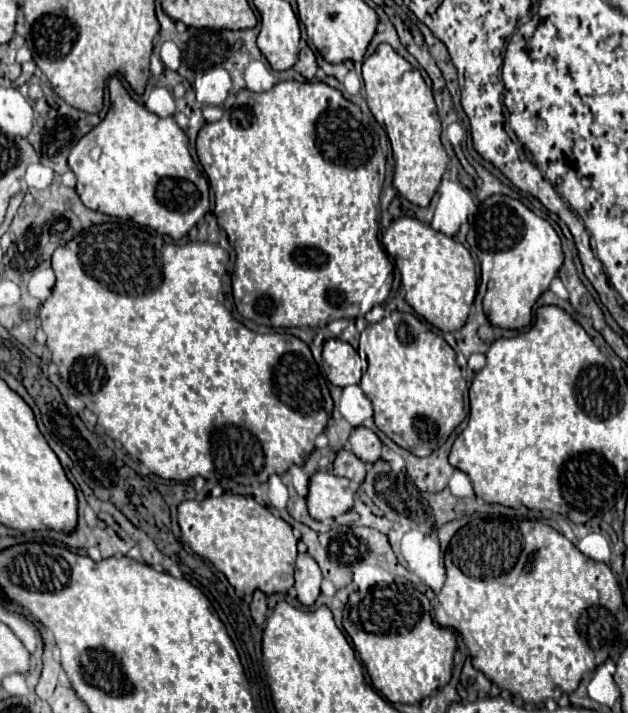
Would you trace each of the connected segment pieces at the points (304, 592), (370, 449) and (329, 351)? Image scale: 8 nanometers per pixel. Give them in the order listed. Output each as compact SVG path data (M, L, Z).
M310 554L298 556L296 560L296 592L298 592L298 600L304 606L312 606L314 600L320 594L320 582L322 582L322 572L316 564L316 560Z
M358 426L352 430L348 442L352 444L352 452L364 462L364 464L372 464L380 458L382 454L382 442L380 438L366 426Z
M340 338L326 340L322 350L323 372L334 386L359 384L363 369L362 361L356 349Z

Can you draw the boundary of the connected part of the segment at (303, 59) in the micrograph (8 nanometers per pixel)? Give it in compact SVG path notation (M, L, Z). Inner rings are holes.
M304 46L304 48L300 50L300 58L298 58L298 62L294 64L294 70L300 72L300 74L302 74L304 78L308 78L308 80L314 78L316 70L318 70L318 64L316 64L314 52L312 52L308 46Z

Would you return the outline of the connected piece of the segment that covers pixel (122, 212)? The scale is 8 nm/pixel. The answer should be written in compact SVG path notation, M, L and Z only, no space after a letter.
M112 76L108 82L110 90L110 110L104 120L94 126L80 142L70 150L68 166L76 174L76 192L82 198L84 206L90 210L134 220L140 226L150 226L160 234L166 234L174 240L180 240L190 232L192 226L208 212L208 180L196 166L188 150L188 136L176 124L174 116L160 118L148 112L142 104L138 104L118 76Z

